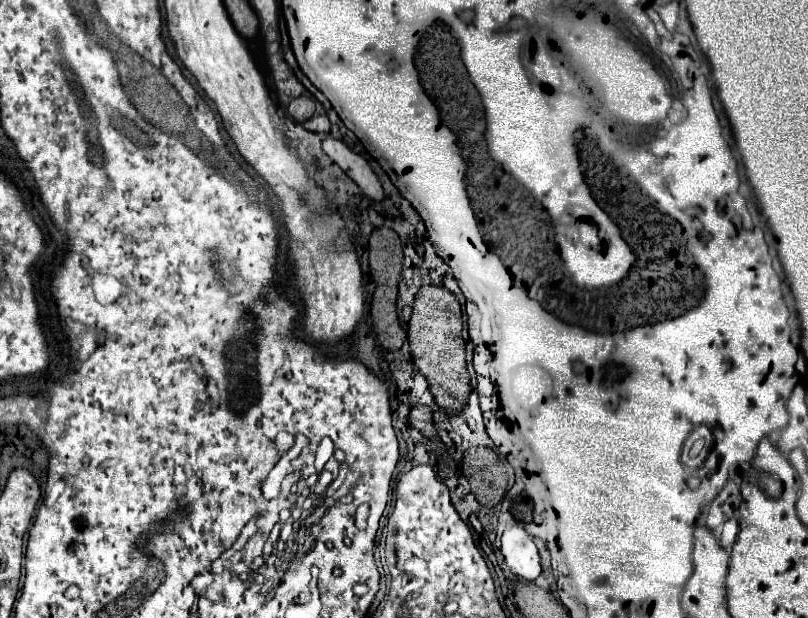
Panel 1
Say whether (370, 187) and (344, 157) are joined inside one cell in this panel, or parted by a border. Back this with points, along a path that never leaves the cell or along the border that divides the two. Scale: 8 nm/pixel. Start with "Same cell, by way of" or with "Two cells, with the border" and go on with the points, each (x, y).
Same cell, by way of (370, 186)

